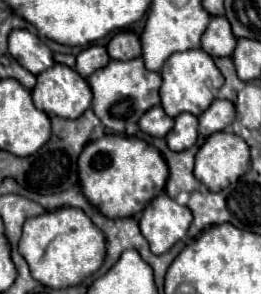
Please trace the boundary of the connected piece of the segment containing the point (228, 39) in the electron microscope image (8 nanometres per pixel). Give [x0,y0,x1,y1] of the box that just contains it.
[202,17,236,57]

